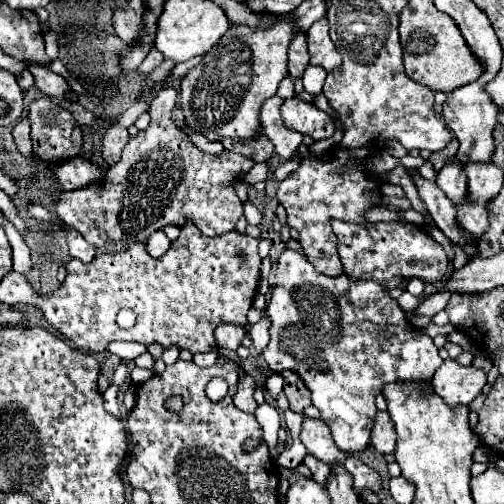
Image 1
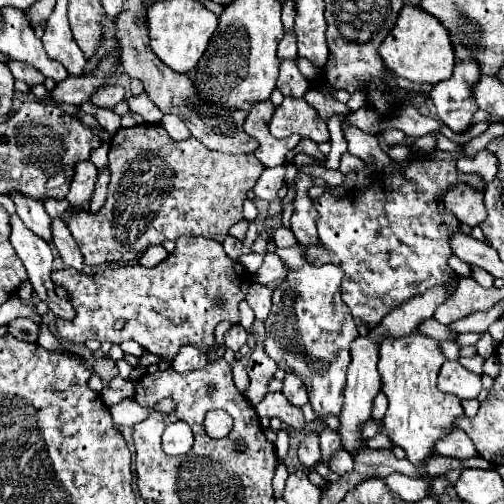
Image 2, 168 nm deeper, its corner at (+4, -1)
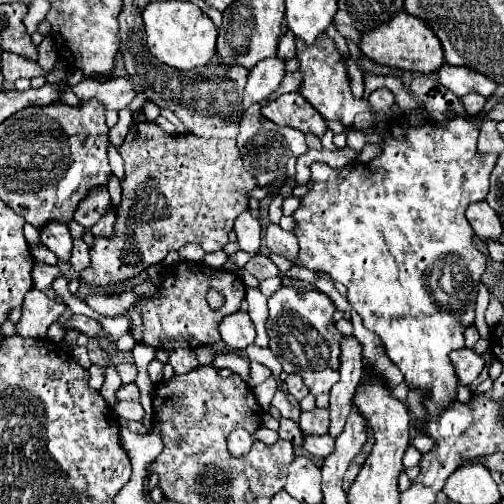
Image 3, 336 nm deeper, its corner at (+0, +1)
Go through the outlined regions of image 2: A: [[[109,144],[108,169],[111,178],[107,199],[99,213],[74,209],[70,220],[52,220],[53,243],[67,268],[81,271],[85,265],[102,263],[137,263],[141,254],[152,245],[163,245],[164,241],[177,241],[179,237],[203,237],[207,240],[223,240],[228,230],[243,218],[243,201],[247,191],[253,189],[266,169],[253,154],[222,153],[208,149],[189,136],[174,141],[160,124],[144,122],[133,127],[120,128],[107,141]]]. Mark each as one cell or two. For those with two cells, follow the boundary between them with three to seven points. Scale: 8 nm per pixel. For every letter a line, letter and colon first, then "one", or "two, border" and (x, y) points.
A: two, border (66, 222), (76, 243), (84, 263)

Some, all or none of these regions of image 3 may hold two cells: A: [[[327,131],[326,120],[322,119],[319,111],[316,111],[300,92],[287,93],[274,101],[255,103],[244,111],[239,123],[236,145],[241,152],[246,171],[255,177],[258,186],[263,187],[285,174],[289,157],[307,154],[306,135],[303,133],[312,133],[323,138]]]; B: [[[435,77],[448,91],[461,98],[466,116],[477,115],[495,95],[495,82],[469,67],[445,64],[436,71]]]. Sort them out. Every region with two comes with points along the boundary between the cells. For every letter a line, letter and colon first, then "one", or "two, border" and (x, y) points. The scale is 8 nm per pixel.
A: two, border (262, 104), (260, 111), (268, 119), (278, 125), (292, 126), (303, 132)
B: two, border (460, 97), (474, 92), (480, 94), (486, 100)

